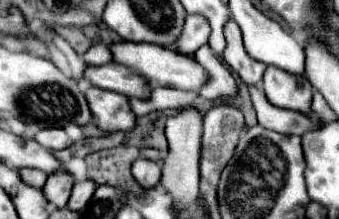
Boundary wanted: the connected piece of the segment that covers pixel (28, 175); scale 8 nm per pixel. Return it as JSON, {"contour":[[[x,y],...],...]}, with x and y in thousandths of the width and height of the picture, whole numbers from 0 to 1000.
{"contour":[[[62,767],[56,804],[74,840],[97,849],[97,858],[127,858],[133,849],[133,785],[109,785],[109,776],[86,776],[86,767]]]}

